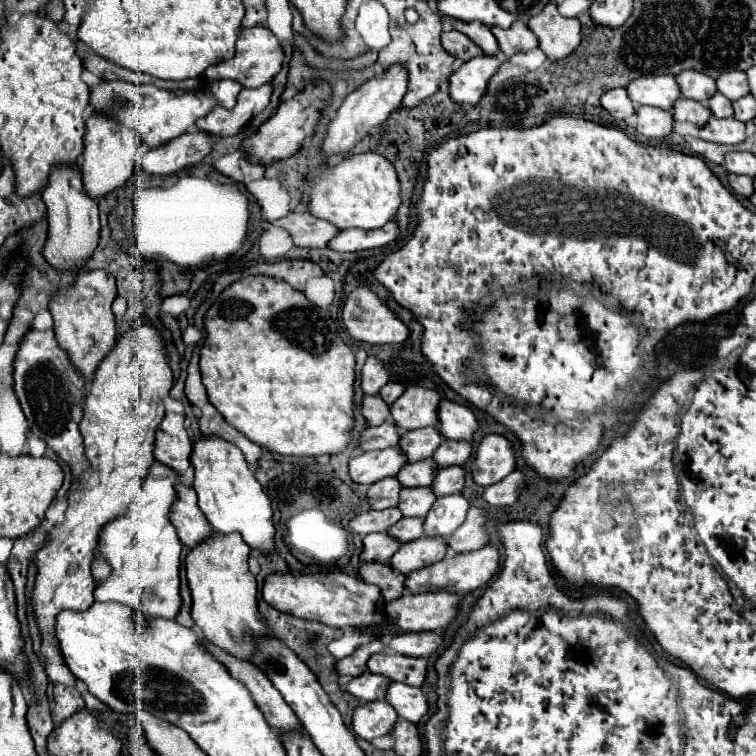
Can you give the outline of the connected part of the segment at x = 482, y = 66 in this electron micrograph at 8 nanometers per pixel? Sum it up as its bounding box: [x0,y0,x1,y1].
[449,57,501,105]

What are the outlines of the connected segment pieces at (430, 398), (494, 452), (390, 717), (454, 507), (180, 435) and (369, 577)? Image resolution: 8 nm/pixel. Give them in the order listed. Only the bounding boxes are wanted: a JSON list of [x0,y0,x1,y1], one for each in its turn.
[[391,385,441,431],[471,433,515,487],[353,701,397,741],[425,493,469,539],[155,413,193,473],[359,563,405,601]]

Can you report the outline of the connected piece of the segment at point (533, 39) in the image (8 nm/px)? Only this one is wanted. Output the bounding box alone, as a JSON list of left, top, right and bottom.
[491,21,537,57]

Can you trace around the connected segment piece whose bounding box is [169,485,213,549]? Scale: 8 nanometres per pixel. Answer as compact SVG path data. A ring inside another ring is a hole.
M181 485L177 487L177 493L181 495L181 499L173 505L169 519L173 521L181 543L193 549L207 541L213 535L213 529L197 505L197 495L193 487Z

